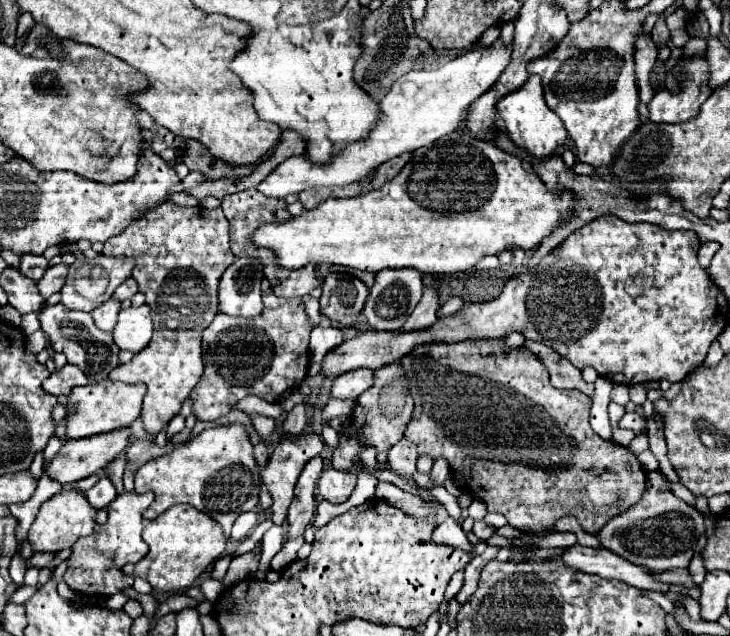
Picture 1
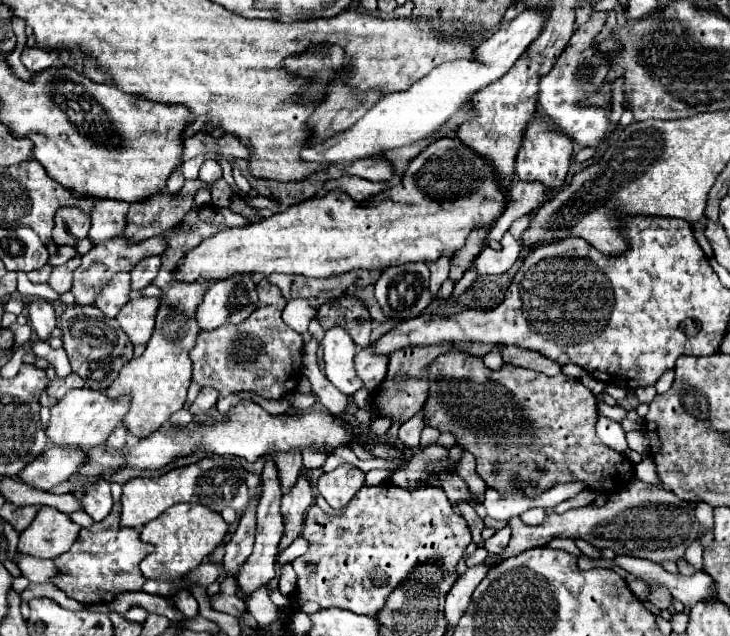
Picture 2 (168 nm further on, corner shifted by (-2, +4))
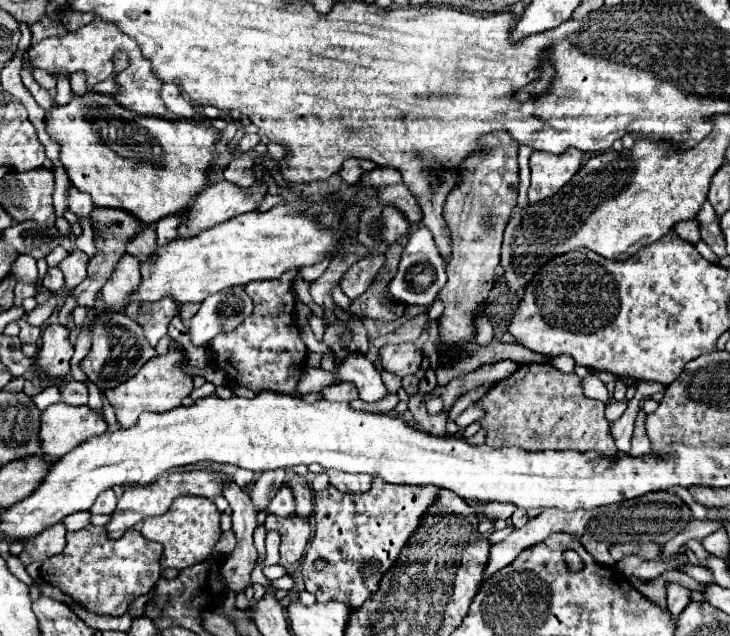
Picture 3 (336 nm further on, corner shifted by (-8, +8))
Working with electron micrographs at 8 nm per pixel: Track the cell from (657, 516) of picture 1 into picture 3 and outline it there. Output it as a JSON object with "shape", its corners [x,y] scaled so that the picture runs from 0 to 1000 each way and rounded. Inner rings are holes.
{"shape":[[[886,775],[884,781],[873,781],[867,788],[853,788],[851,794],[832,794],[818,800],[790,800],[785,807],[774,807],[768,800],[747,800],[744,810],[725,816],[725,822],[716,832],[703,832],[703,838],[689,847],[686,854],[673,857],[670,888],[664,892],[664,907],[673,907],[692,888],[697,888],[716,863],[747,851],[755,838],[788,838],[804,869],[812,873],[812,879],[821,888],[840,888],[840,879],[834,873],[834,860],[842,854],[859,854],[859,851],[900,851],[914,854],[922,838],[930,838],[947,816],[947,800],[925,778],[925,775]]]}

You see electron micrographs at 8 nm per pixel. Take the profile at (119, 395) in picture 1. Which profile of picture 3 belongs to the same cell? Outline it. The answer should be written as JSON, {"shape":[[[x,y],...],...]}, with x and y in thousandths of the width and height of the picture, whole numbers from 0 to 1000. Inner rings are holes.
{"shape":[[[92,634],[67,637],[56,649],[53,693],[59,715],[78,722],[127,684],[147,678],[147,665],[138,653],[116,640],[100,640]]]}

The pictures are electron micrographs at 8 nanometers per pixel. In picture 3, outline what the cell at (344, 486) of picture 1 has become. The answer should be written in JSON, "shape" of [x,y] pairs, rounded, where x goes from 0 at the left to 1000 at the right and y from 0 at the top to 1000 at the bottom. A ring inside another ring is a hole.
{"shape":[[[448,741],[451,759],[459,763],[470,775],[497,775],[508,769],[508,753],[500,747],[481,747],[481,744],[462,744],[462,741]]]}

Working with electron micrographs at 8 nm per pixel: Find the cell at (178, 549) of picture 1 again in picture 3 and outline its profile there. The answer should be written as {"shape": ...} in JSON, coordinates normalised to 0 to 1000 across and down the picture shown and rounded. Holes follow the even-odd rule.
{"shape":[[[245,781],[237,788],[234,800],[221,810],[221,813],[201,813],[193,829],[193,841],[215,851],[223,857],[223,873],[221,873],[221,892],[237,892],[237,895],[253,895],[262,888],[270,888],[281,882],[295,854],[303,844],[300,832],[300,813],[303,807],[297,803],[295,791],[284,781]]]}

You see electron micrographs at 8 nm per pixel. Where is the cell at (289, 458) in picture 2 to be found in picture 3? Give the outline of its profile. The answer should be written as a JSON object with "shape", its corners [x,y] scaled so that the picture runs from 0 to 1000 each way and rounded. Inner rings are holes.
{"shape":[[[399,744],[396,753],[399,753],[396,763],[399,763],[401,778],[404,778],[404,788],[407,788],[407,810],[423,816],[429,810],[429,772],[421,763],[418,750]]]}

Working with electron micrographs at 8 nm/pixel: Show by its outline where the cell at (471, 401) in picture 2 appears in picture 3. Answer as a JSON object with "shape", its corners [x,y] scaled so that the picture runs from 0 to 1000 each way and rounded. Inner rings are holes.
{"shape":[[[719,571],[697,596],[684,599],[659,631],[667,653],[659,671],[667,675],[673,703],[708,700],[725,709],[738,706],[815,706],[823,715],[845,709],[829,659],[829,634],[804,627],[796,612],[796,596],[788,586],[768,586],[752,571]]]}

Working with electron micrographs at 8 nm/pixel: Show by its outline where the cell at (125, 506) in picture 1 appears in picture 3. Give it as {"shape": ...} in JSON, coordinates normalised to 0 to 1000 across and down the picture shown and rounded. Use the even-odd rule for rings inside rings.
{"shape":[[[119,825],[111,835],[92,838],[89,863],[56,888],[56,910],[100,939],[125,964],[166,970],[182,942],[201,936],[218,914],[218,876],[221,857],[199,847],[188,832],[177,832],[166,847],[152,851],[141,829]]]}

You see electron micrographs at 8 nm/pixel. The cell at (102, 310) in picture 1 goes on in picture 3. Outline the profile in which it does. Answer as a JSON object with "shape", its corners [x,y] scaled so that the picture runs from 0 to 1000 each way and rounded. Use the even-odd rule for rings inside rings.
{"shape":[[[171,398],[166,404],[166,410],[160,414],[160,423],[155,423],[155,432],[138,454],[144,476],[155,480],[155,483],[174,480],[174,467],[177,467],[177,461],[182,461],[182,454],[190,448],[190,442],[193,442],[190,410]]]}

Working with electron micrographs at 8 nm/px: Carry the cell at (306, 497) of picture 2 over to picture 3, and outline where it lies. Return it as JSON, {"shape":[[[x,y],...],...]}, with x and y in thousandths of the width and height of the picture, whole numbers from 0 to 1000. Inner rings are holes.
{"shape":[[[399,813],[399,816],[385,816],[382,838],[385,838],[385,863],[382,863],[385,882],[382,882],[382,888],[388,888],[393,904],[401,907],[415,882],[418,860],[429,844],[429,829],[423,819]]]}

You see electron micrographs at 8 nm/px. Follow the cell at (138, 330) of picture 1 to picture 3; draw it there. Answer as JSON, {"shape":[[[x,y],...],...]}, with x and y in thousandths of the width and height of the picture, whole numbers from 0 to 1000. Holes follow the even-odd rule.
{"shape":[[[221,470],[215,476],[196,476],[190,483],[188,508],[196,514],[199,530],[210,546],[229,524],[229,514],[242,492],[245,486],[237,470]]]}

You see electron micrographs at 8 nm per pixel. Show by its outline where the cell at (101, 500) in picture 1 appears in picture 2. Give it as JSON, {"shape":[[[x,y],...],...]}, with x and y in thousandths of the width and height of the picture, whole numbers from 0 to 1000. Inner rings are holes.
{"shape":[[[136,756],[136,763],[125,763],[125,769],[119,769],[119,781],[114,781],[111,791],[114,800],[127,813],[127,819],[144,816],[155,797],[149,756]]]}

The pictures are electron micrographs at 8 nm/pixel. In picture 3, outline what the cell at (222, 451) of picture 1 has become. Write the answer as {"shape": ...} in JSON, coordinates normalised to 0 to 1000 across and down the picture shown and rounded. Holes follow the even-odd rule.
{"shape":[[[259,741],[259,744],[234,744],[234,747],[223,747],[221,753],[215,753],[207,763],[179,763],[168,772],[168,778],[163,781],[160,800],[152,810],[152,819],[144,825],[147,832],[147,844],[149,847],[163,847],[174,832],[188,829],[199,813],[207,810],[223,810],[226,803],[232,803],[237,785],[248,781],[248,778],[273,778],[273,781],[284,781],[292,785],[305,772],[303,759],[297,759],[289,744],[284,741]]]}

